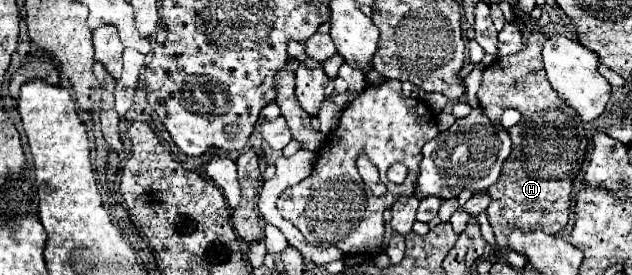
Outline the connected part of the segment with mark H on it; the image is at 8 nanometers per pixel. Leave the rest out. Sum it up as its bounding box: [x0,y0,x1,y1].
[477,18,611,250]

